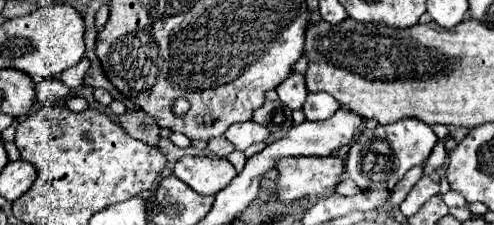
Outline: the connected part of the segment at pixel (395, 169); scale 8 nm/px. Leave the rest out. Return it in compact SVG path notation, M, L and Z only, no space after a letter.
M404 119L392 125L378 125L374 131L362 131L346 159L348 175L362 189L394 189L406 171L428 159L436 141L438 137L432 127L418 119Z

